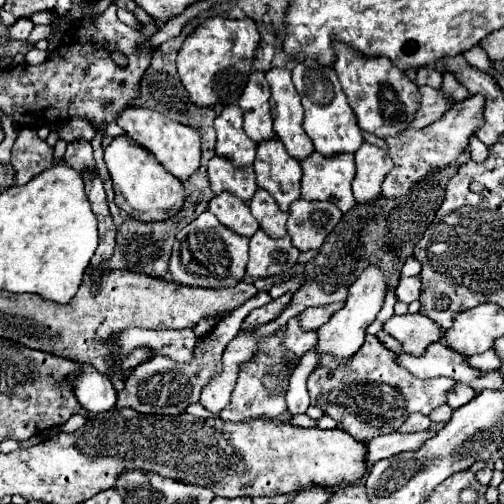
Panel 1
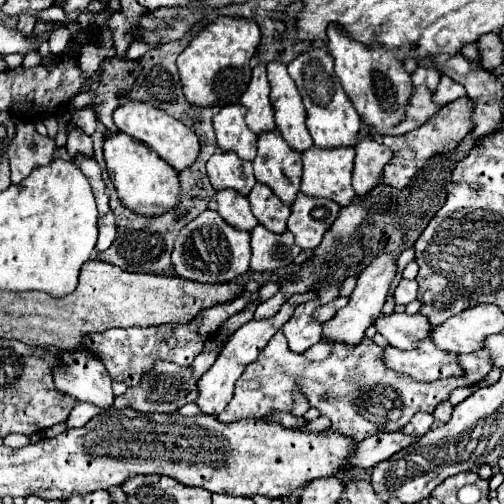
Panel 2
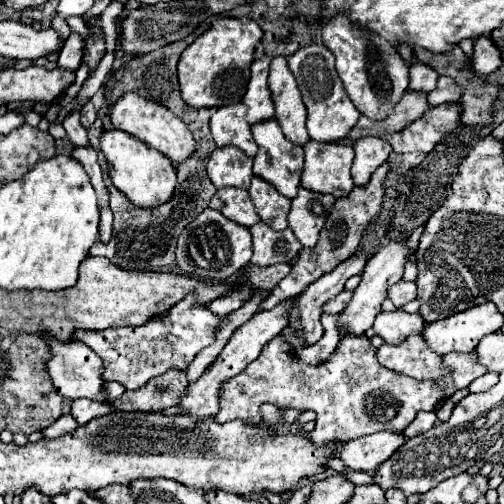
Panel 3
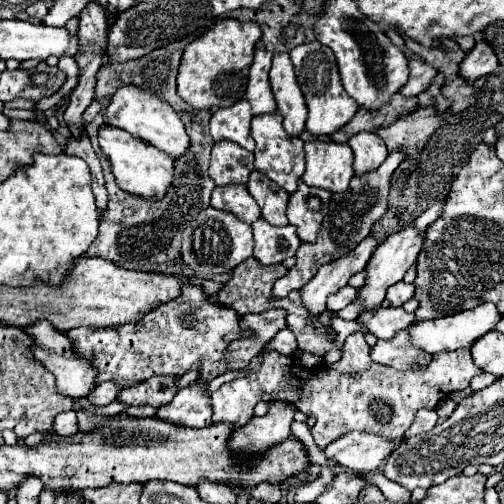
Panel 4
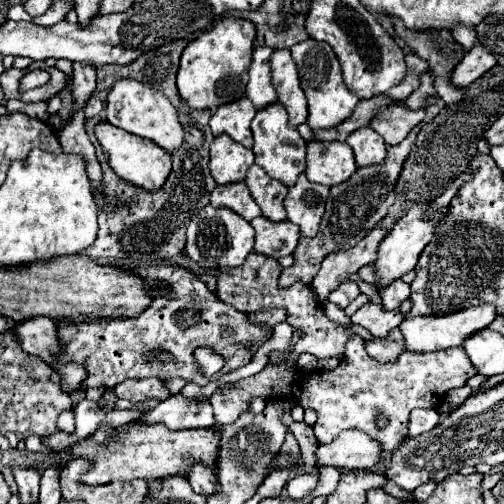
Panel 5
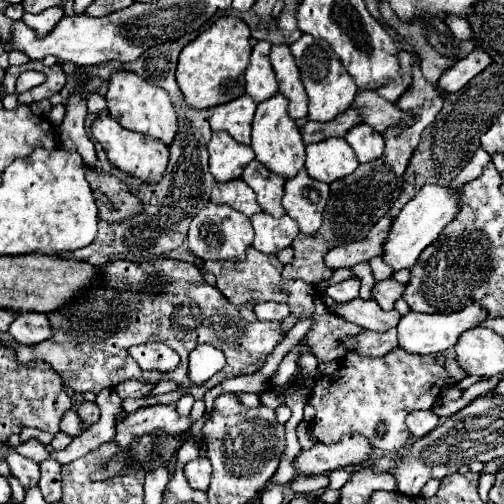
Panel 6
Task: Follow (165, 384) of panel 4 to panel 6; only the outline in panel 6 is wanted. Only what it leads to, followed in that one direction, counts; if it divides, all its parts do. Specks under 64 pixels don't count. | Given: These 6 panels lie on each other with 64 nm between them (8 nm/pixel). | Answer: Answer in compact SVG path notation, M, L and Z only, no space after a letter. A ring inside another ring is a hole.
M126 380L122 384L118 384L114 390L118 392L120 398L144 398L152 392L156 384L148 384L148 382L138 382L138 380Z

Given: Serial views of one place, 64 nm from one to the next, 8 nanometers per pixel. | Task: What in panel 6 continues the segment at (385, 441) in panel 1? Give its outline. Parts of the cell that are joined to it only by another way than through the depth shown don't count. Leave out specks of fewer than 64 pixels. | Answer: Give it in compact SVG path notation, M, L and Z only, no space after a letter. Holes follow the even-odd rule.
M344 434L338 444L316 444L310 450L304 450L294 466L300 474L328 474L338 468L366 464L374 454L372 444L358 434Z

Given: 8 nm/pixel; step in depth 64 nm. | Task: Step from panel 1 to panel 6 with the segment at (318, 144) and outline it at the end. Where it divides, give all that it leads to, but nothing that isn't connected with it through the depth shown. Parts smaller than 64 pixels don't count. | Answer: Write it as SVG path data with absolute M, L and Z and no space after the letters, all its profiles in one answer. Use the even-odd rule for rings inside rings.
M304 34L298 42L294 42L290 46L290 50L292 50L292 56L296 58L296 64L300 68L302 82L304 82L304 88L306 88L306 94L310 100L308 120L330 122L336 116L340 116L342 112L346 112L354 102L358 88L356 88L354 80L350 80L350 76L344 72L344 66L340 64L338 56L332 52L330 44Z

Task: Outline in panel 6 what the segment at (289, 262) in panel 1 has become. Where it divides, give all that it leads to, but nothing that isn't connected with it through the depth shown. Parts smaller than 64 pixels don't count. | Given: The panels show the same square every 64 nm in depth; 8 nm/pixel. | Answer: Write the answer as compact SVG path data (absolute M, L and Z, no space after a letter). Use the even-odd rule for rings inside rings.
M260 212L250 220L256 232L254 248L264 254L278 254L280 250L292 246L292 240L298 236L298 224L294 224L294 220L288 216L274 218L266 212Z

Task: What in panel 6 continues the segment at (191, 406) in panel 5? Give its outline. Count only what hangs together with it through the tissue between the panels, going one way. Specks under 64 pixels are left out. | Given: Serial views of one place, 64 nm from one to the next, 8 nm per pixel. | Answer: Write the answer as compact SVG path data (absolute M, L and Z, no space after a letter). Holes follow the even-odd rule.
M160 404L152 408L142 408L134 414L128 414L126 420L116 424L116 444L128 448L134 438L152 432L166 432L166 434L180 434L194 426L190 416L180 416L176 412L176 404Z

